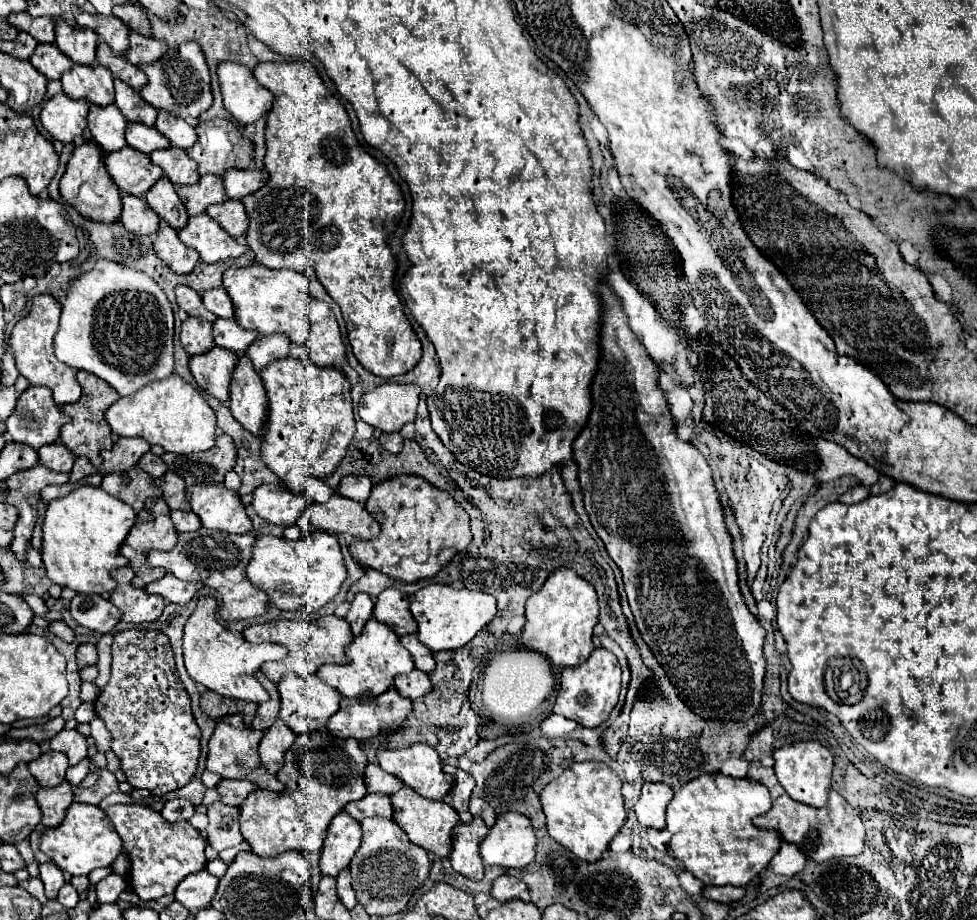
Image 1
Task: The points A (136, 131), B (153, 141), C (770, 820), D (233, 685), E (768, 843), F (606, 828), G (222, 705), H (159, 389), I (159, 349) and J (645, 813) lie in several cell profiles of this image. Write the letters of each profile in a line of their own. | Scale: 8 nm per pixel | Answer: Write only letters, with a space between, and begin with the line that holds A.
A B
C
D
E
F
G
H
I
J

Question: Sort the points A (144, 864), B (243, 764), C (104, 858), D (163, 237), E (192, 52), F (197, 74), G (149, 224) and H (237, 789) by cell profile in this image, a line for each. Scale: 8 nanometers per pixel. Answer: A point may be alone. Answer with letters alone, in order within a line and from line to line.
A
B
C
D
E F
G
H

